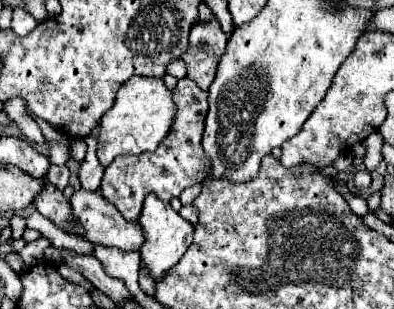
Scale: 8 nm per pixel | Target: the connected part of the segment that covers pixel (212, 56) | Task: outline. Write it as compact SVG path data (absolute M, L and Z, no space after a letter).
M212 16L206 22L196 22L188 36L188 50L182 60L188 68L188 78L194 80L202 90L208 90L216 76L216 66L226 50L228 36L222 32L220 22Z

